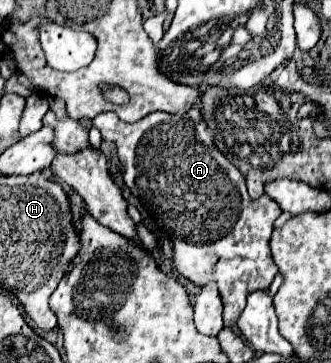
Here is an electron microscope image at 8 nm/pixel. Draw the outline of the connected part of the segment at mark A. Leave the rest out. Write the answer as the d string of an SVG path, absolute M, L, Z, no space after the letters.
M102 112L94 118L94 126L100 130L102 140L116 146L124 184L130 188L132 196L142 200L156 226L170 234L174 246L174 268L178 274L200 288L208 282L216 282L224 300L224 324L236 324L240 312L244 310L246 298L256 290L268 290L278 274L270 254L274 220L282 214L276 200L266 194L252 200L248 196L242 172L234 164L228 164L228 158L216 148L206 124L196 124L188 116L154 112L134 124L128 124L122 122L114 112Z

